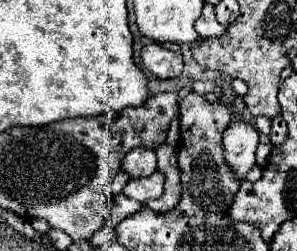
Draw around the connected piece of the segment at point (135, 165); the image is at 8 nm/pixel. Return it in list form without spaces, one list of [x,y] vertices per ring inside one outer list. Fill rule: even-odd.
[[[146,147],[132,149],[130,153],[126,153],[122,169],[126,169],[134,177],[148,177],[150,173],[156,171],[156,153]]]

